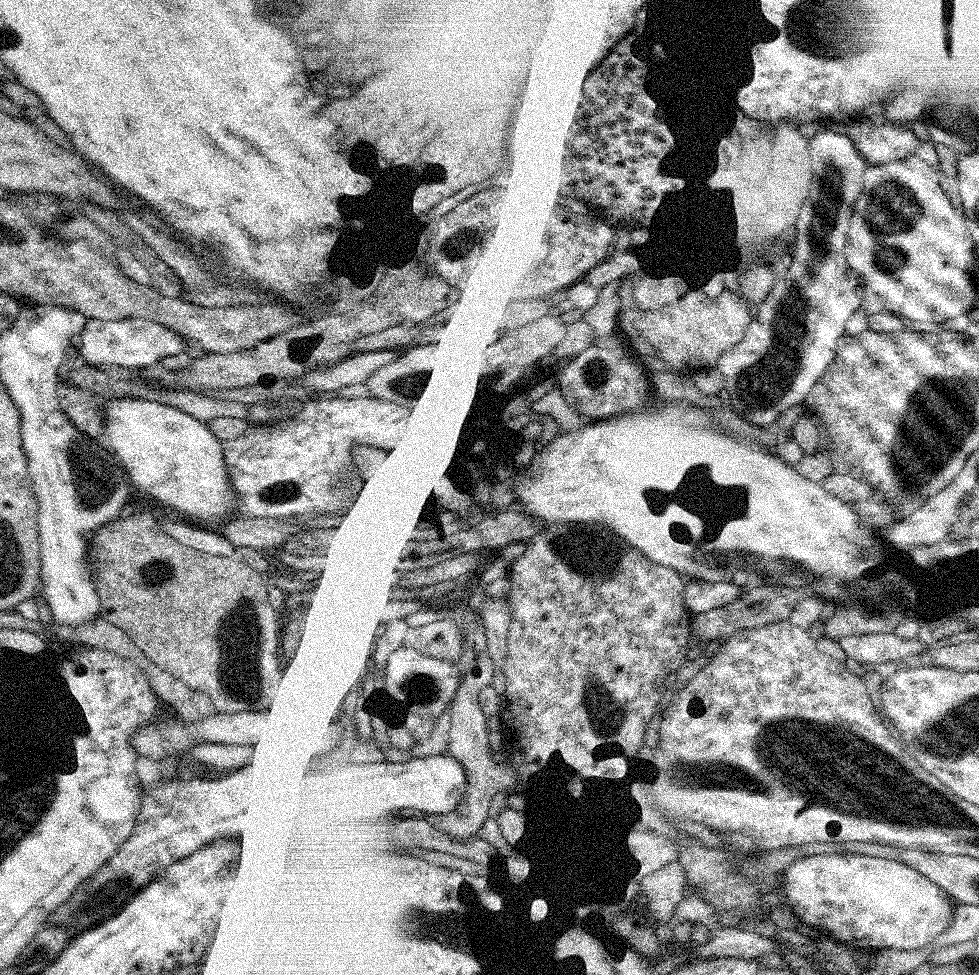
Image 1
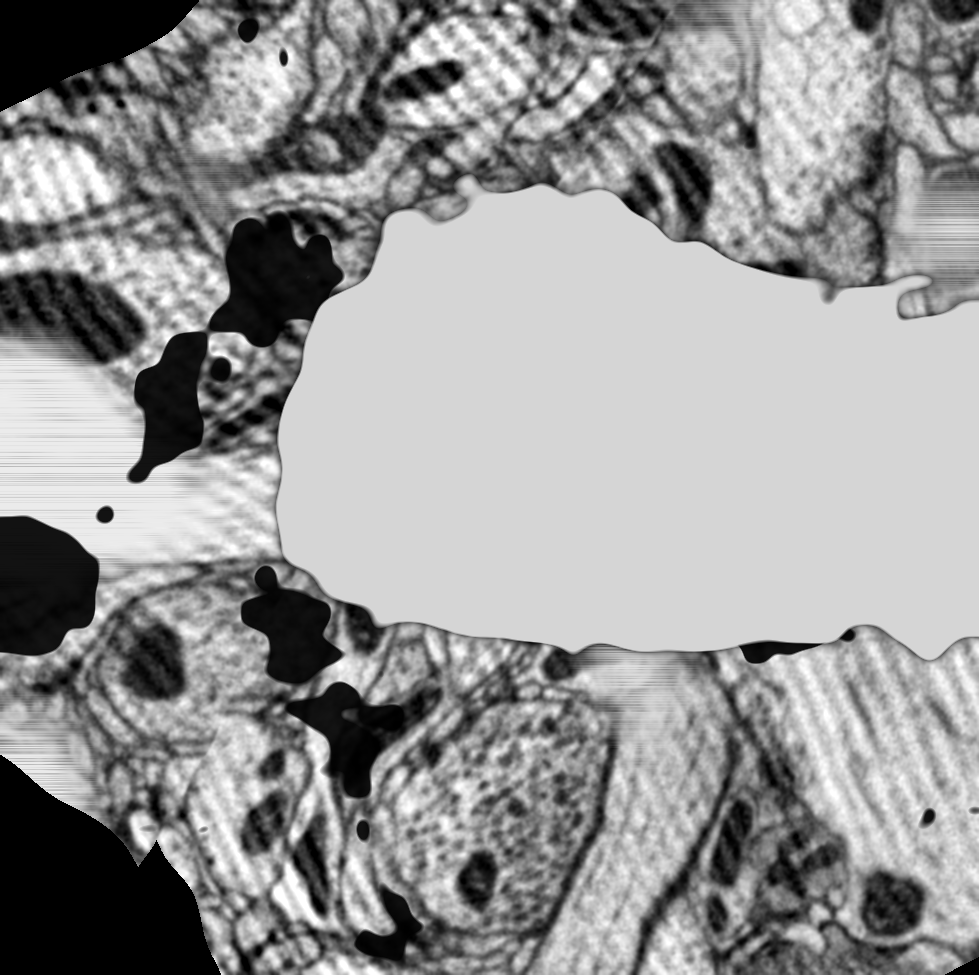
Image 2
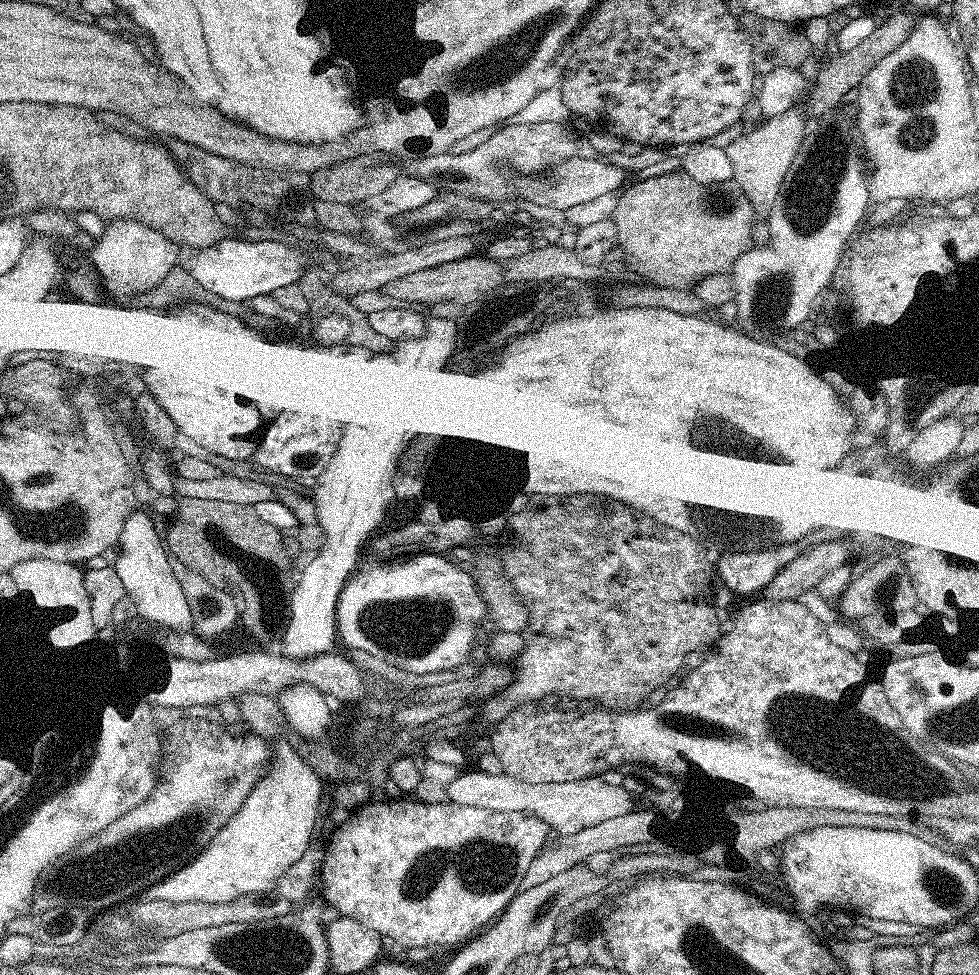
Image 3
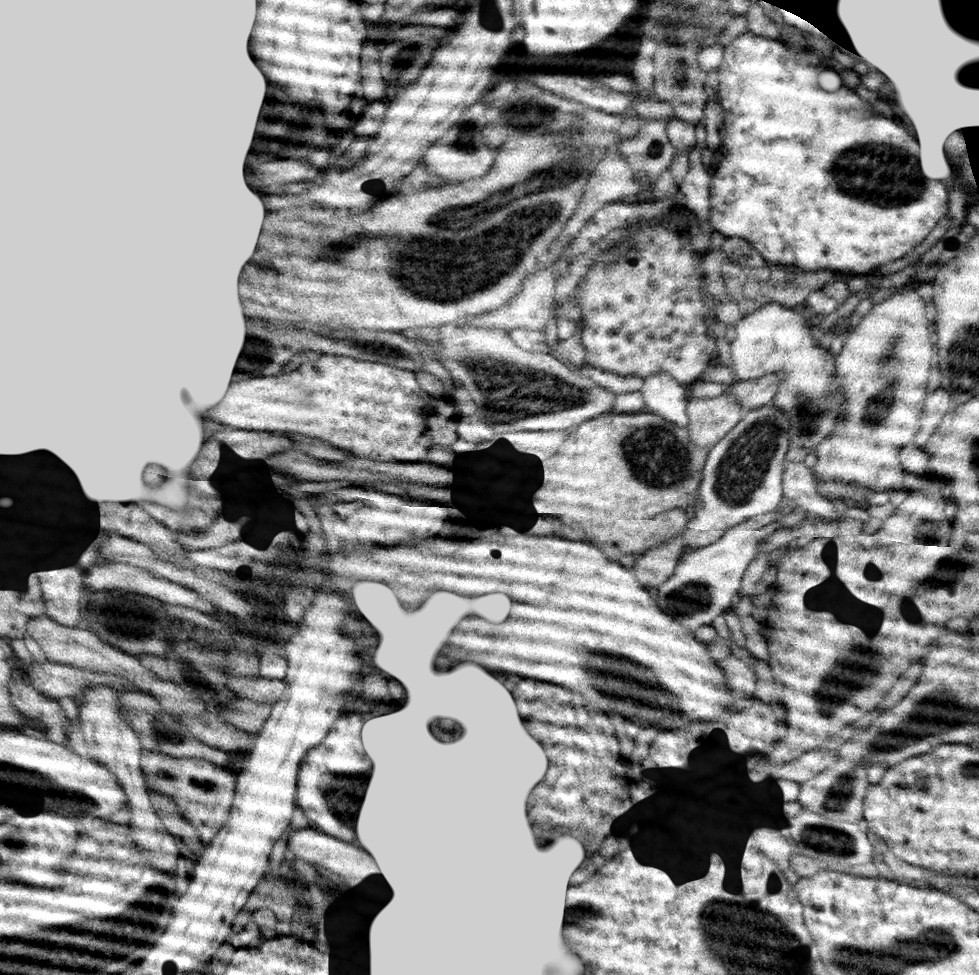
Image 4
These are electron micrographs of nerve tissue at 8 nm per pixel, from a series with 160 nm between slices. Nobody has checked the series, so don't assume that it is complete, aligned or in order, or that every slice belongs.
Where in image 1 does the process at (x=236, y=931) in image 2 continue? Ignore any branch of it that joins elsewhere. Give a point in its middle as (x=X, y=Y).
(x=879, y=144)

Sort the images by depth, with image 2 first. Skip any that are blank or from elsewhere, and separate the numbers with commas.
2, 1, 3, 4

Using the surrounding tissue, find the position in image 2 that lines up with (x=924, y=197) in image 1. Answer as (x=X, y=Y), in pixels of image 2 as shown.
(x=235, y=868)

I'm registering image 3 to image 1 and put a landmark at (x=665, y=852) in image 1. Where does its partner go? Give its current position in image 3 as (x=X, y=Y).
(x=671, y=800)

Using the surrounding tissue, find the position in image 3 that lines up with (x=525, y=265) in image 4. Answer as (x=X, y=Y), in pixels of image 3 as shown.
(x=530, y=61)

